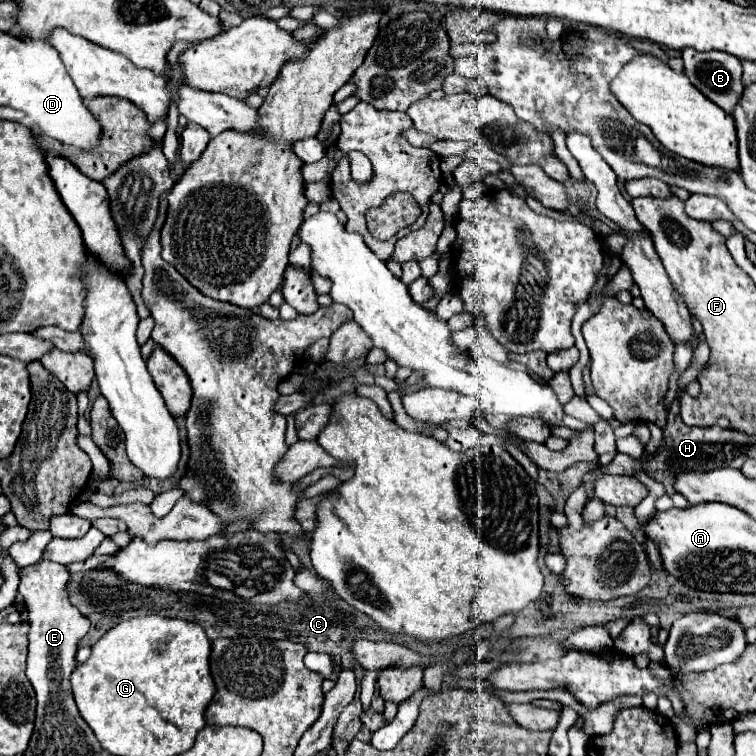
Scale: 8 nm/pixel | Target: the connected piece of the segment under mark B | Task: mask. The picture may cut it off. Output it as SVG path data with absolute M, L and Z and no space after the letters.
M684 48L682 50L682 60L684 60L684 72L688 74L690 82L706 96L710 98L714 104L718 104L724 112L732 114L732 110L736 108L736 104L740 102L742 94L744 94L744 84L742 84L742 62L732 56L732 54L724 54L724 52L698 52L694 48Z

